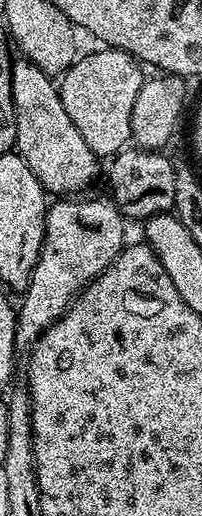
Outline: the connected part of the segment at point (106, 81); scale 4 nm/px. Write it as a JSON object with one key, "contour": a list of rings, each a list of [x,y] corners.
{"contour":[[[98,50],[102,51],[75,58],[73,65],[61,76],[58,92],[64,110],[72,117],[72,125],[76,125],[80,137],[88,141],[88,149],[99,157],[113,157],[131,142],[132,107],[136,105],[136,95],[144,82],[144,67],[126,51]]]}

